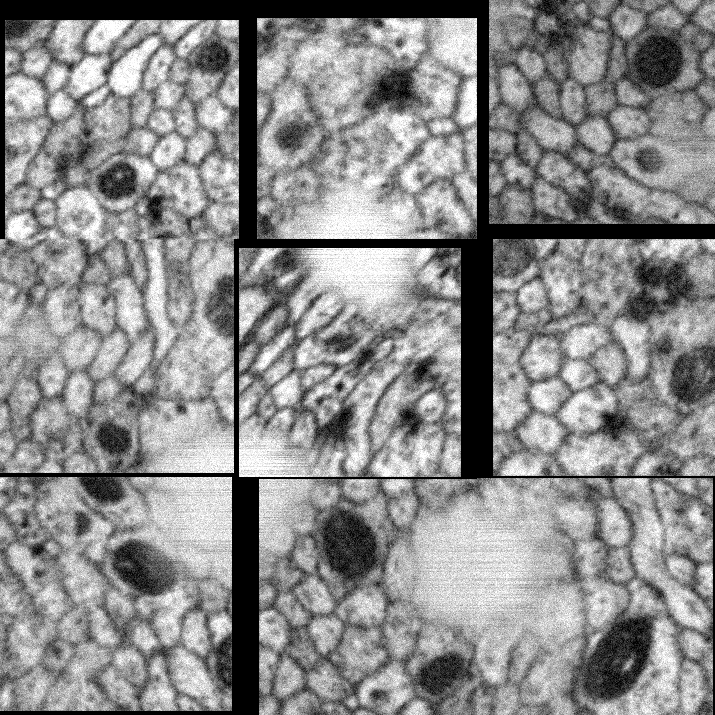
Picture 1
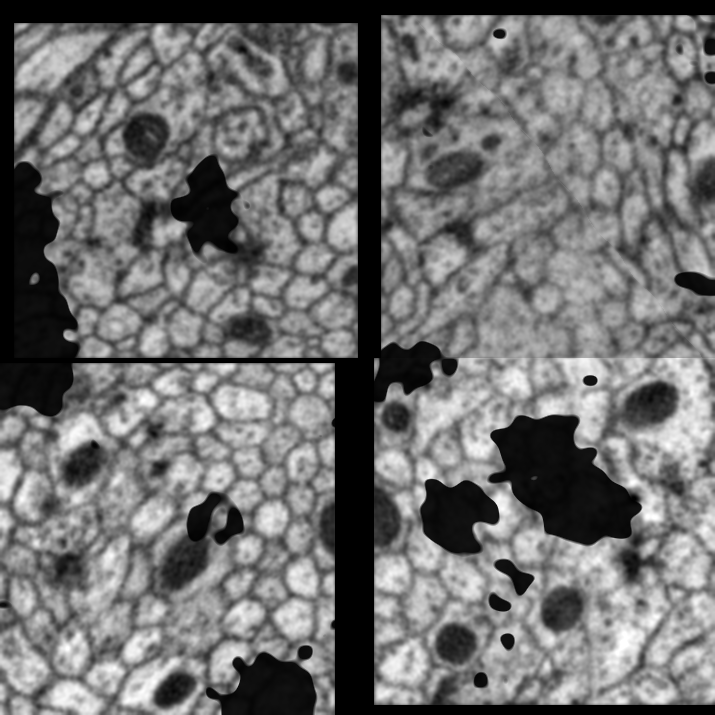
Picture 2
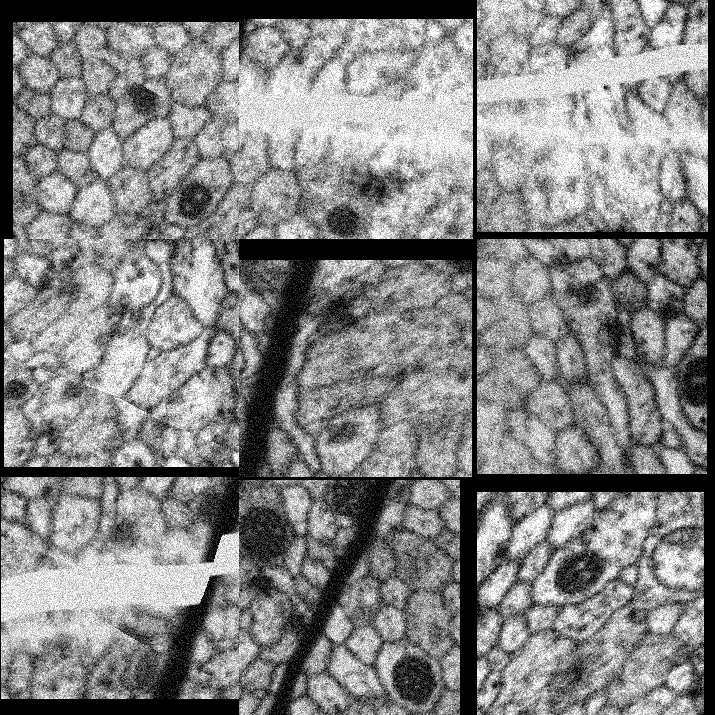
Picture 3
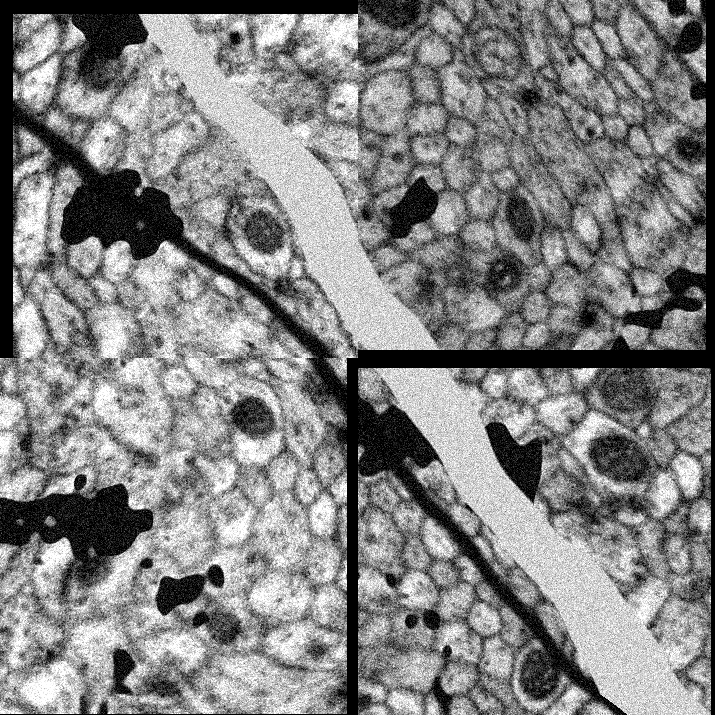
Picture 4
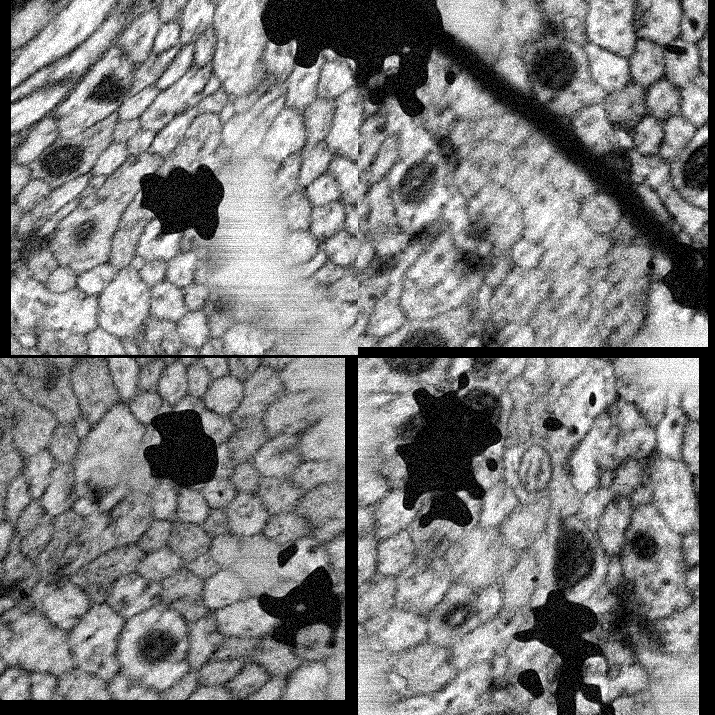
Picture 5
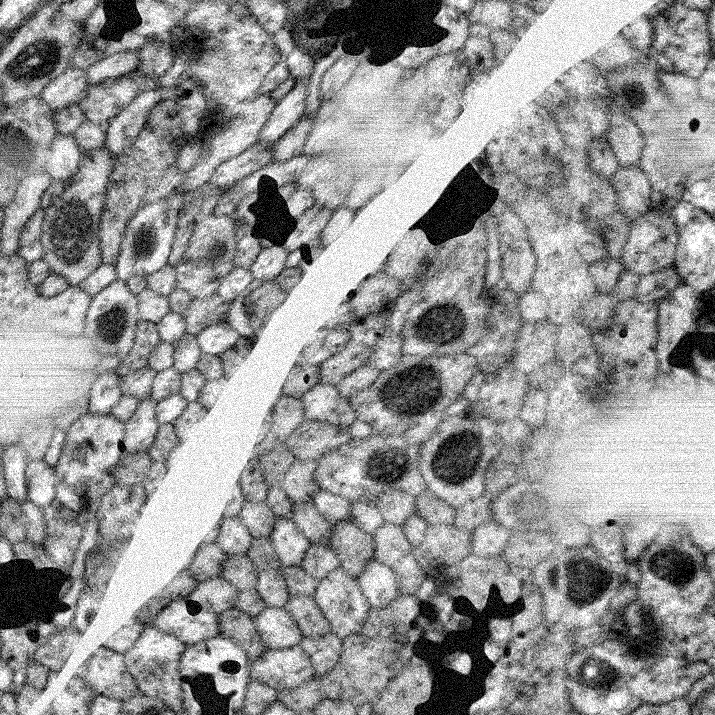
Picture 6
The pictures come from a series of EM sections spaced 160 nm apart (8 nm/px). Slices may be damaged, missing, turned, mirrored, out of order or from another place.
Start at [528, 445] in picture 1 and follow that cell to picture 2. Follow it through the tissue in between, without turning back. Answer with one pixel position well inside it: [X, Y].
[317, 259]

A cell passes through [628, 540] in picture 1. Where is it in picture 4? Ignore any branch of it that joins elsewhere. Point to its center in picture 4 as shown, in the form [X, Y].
[82, 252]

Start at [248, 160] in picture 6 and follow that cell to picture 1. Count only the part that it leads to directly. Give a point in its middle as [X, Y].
[581, 343]

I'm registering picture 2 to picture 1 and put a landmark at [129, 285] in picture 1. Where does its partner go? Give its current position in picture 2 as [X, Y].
[409, 313]

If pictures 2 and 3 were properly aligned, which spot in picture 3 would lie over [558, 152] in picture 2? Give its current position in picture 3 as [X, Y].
[499, 333]

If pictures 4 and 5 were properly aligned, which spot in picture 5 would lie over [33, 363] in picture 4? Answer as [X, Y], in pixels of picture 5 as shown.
[677, 325]

